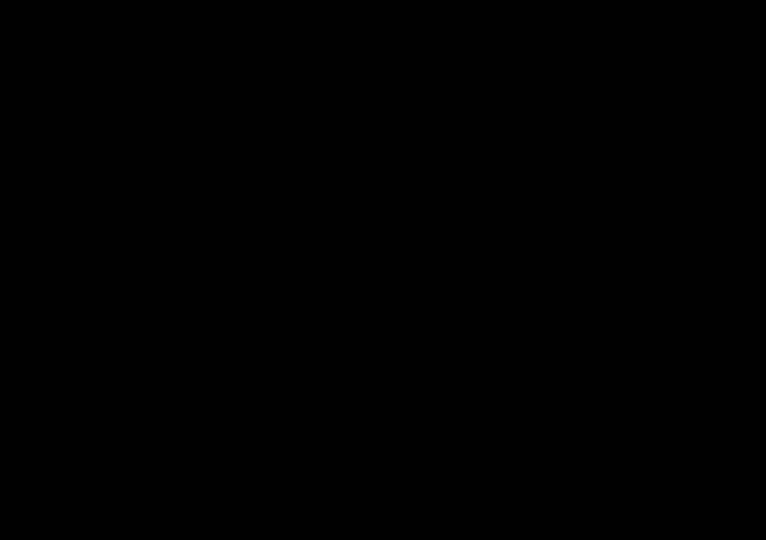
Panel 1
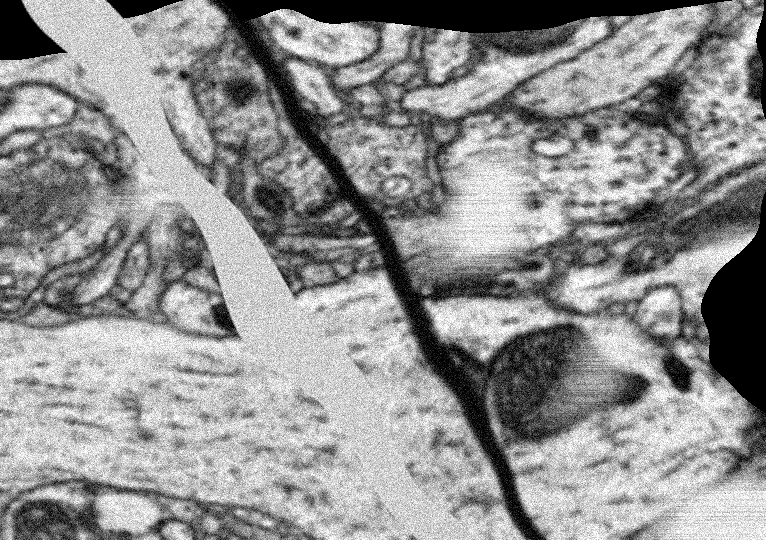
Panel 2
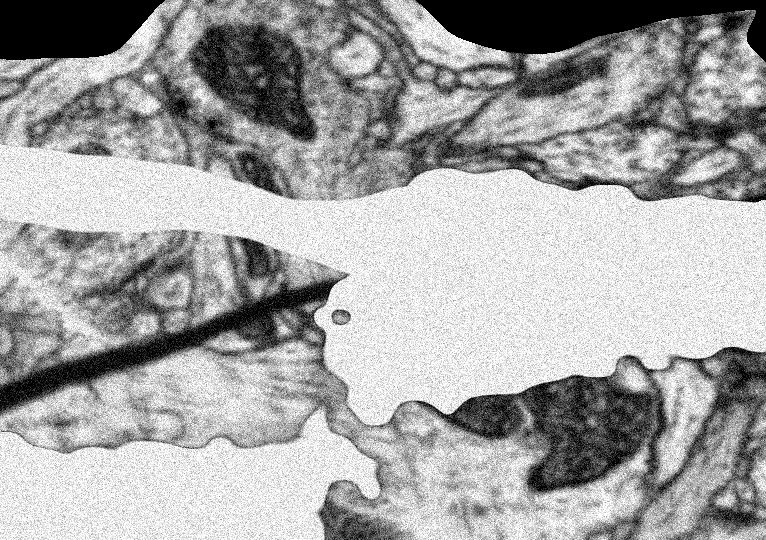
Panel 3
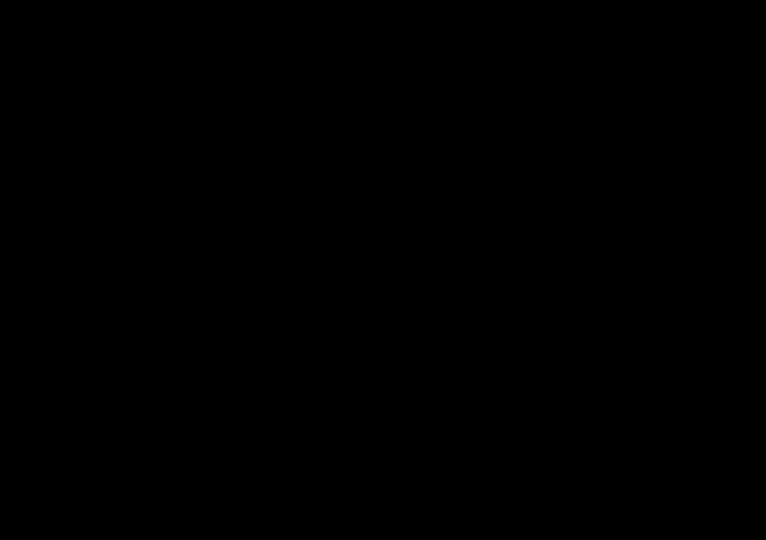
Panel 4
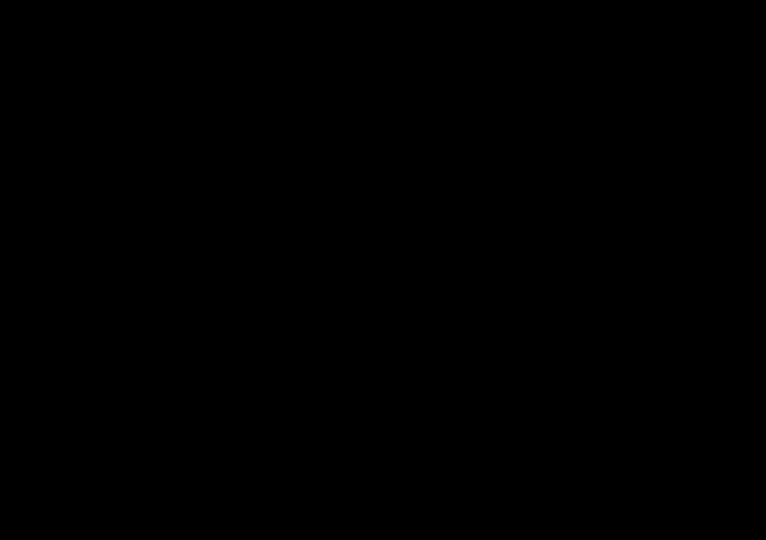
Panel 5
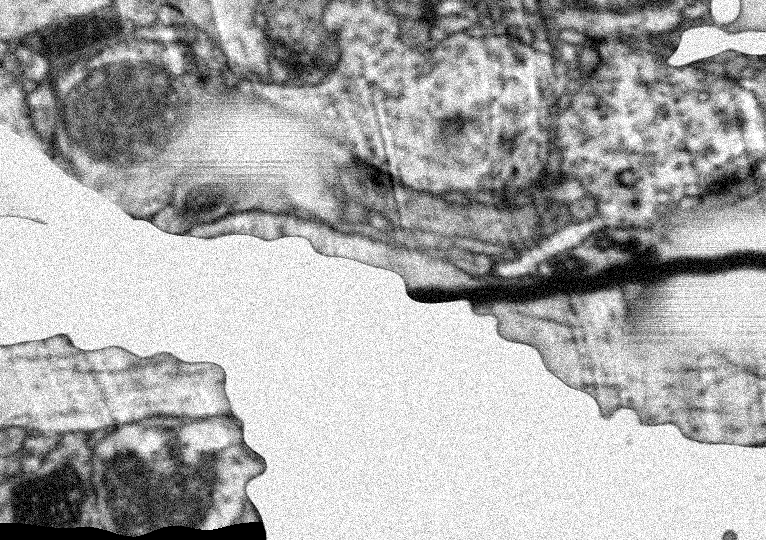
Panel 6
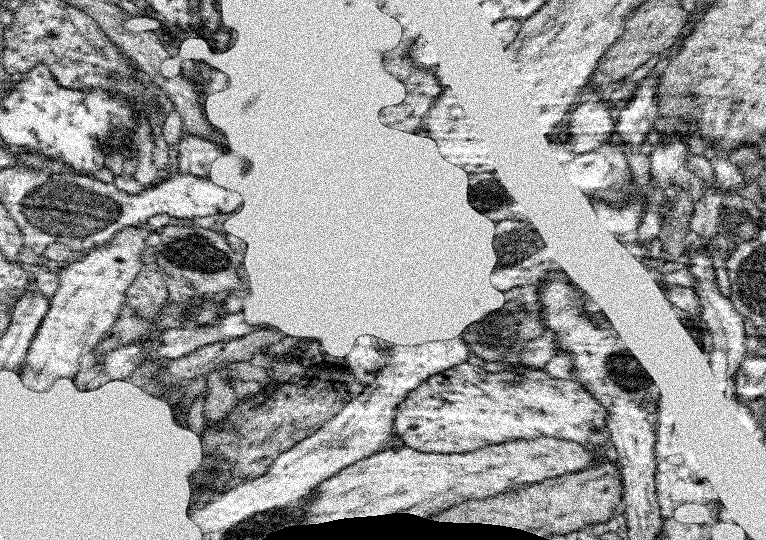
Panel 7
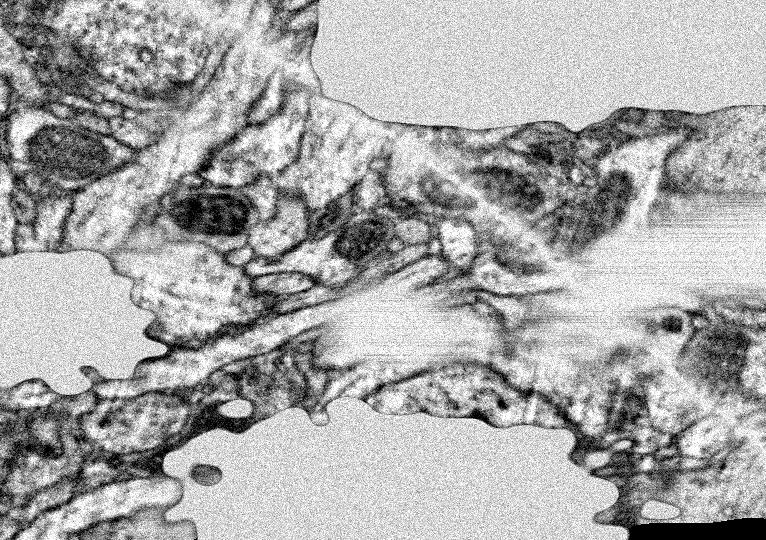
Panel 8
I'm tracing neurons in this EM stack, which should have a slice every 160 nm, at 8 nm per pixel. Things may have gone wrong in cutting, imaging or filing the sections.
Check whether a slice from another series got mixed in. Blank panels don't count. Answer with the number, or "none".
none

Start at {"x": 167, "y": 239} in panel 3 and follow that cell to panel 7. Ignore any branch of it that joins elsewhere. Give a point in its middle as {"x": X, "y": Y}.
{"x": 47, "y": 29}

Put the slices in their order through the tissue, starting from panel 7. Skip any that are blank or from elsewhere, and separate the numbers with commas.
7, 8, 3, 2, 6

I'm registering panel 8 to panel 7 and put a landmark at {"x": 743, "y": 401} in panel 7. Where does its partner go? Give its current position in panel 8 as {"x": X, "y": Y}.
{"x": 681, "y": 471}

